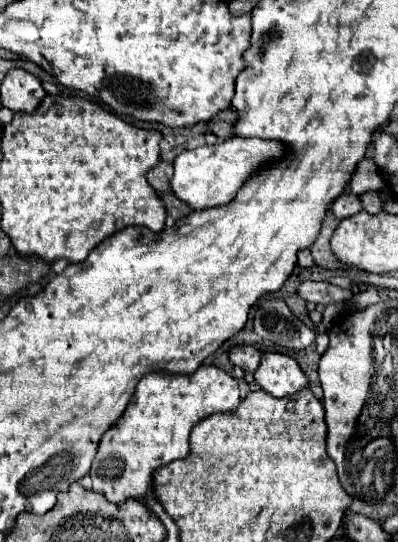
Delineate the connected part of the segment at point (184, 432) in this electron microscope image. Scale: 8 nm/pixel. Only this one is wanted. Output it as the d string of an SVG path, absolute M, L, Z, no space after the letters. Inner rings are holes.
M208 365L191 376L143 376L117 424L107 430L99 442L91 466L93 490L103 492L107 500L121 504L127 498L141 498L153 488L153 470L185 456L189 432L195 424L217 412L235 412L239 406L237 379L225 370Z

